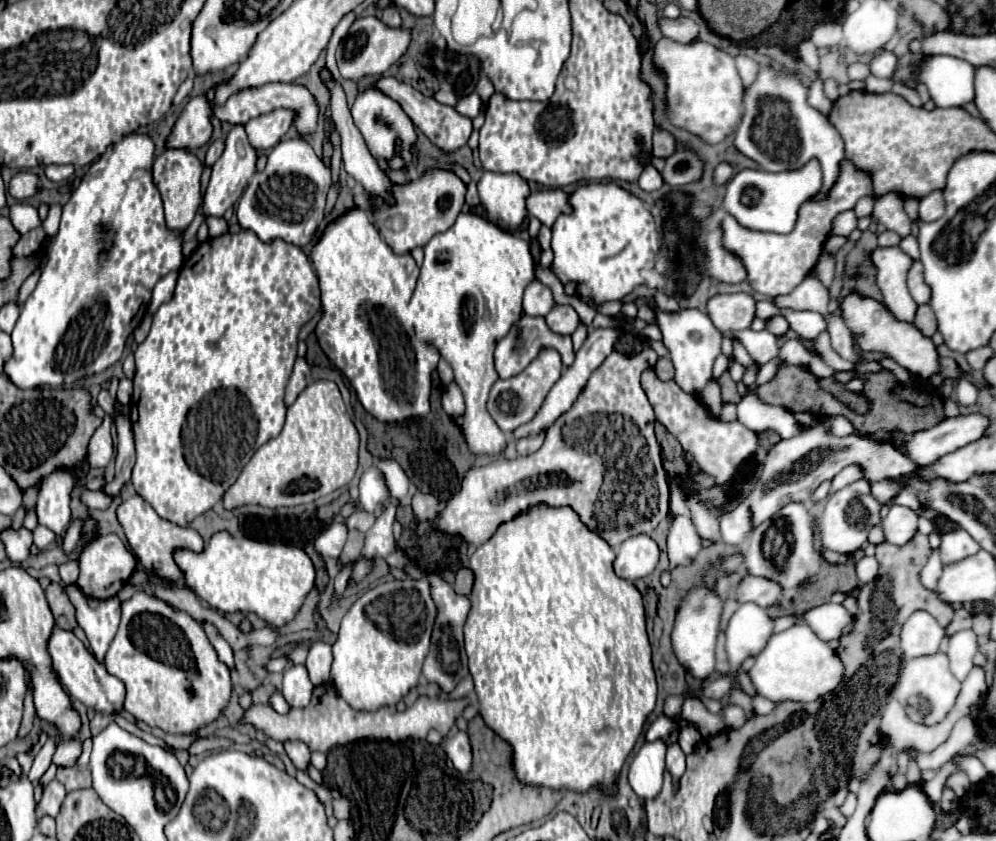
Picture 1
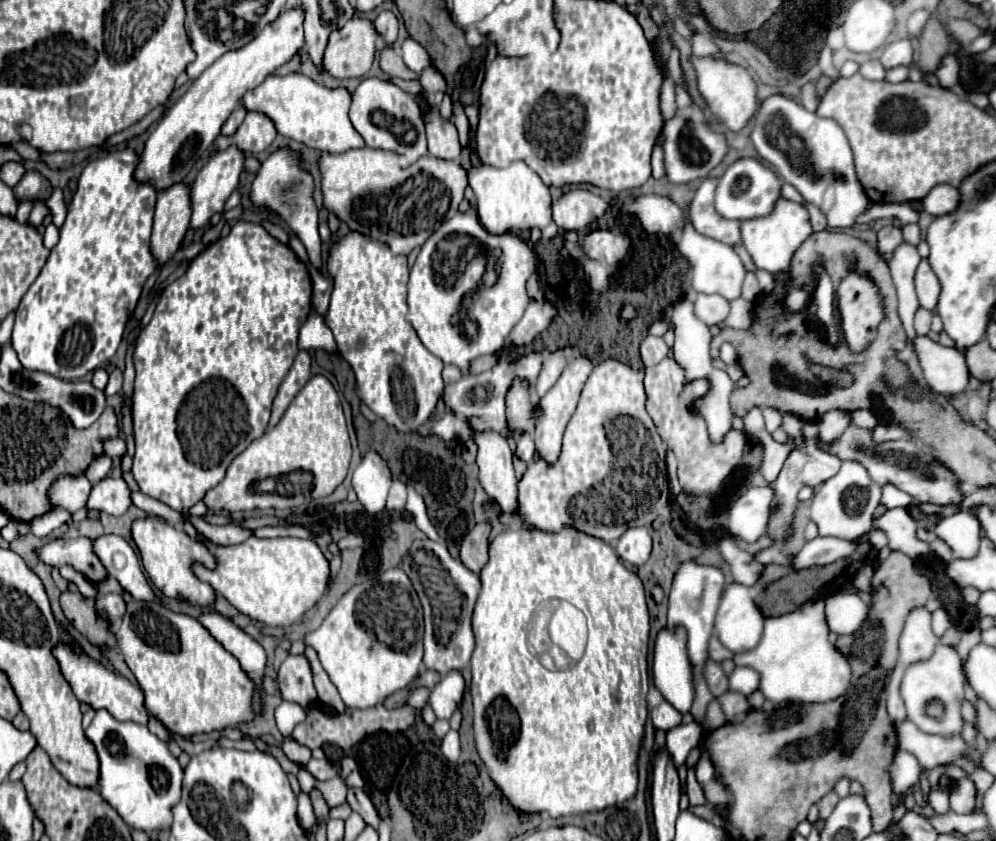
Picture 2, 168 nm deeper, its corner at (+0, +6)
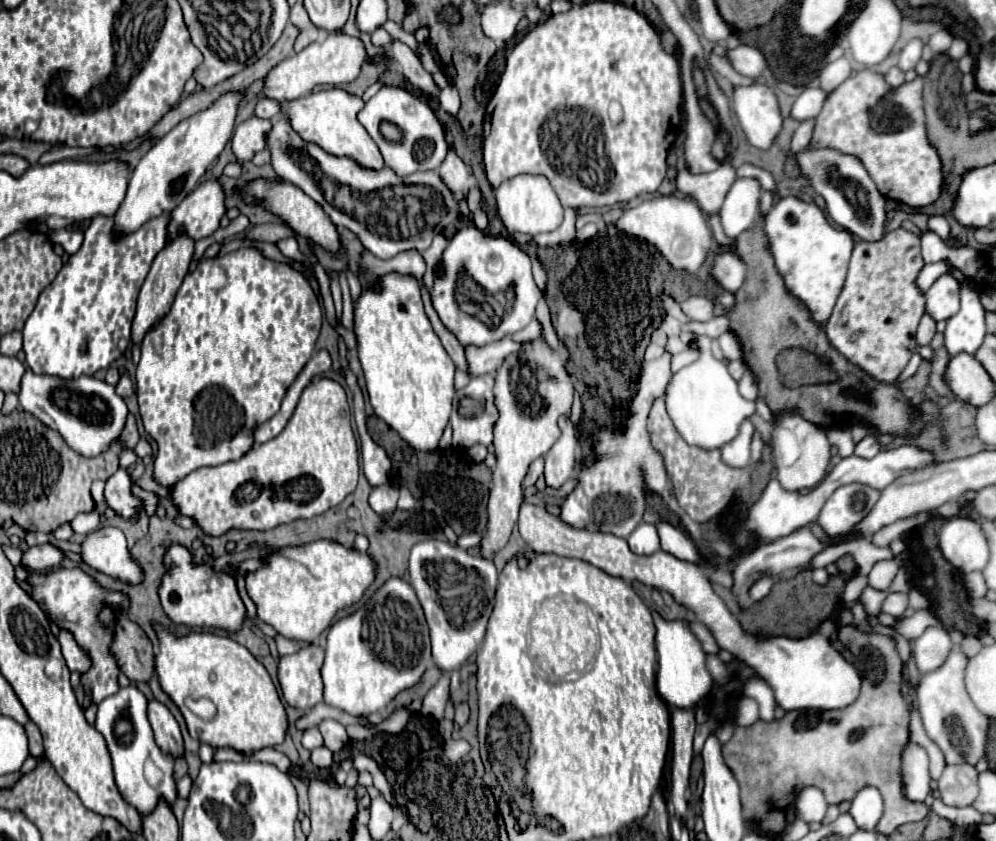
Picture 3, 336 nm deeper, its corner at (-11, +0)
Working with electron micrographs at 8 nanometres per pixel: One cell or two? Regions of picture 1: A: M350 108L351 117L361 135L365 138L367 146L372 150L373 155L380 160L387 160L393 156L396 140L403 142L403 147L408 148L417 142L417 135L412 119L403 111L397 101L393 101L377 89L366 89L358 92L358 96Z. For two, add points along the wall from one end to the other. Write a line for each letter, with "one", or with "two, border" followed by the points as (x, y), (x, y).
A: one

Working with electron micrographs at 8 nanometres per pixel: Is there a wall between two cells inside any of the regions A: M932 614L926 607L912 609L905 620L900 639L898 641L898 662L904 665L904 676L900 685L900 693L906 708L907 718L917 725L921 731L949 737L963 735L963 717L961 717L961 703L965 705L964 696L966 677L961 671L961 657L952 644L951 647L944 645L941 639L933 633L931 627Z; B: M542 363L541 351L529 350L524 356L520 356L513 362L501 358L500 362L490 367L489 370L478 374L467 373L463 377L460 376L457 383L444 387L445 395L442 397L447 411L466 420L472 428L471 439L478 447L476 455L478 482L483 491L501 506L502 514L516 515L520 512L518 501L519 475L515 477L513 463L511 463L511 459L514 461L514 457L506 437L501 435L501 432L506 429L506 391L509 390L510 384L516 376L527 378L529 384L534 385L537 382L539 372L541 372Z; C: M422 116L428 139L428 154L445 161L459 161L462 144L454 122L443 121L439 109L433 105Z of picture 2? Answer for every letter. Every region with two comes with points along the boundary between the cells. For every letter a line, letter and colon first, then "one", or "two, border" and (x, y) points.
A: two, border (941, 642), (925, 660), (912, 662), (905, 667)
B: two, border (473, 433), (485, 430), (493, 430), (500, 433)
C: one

